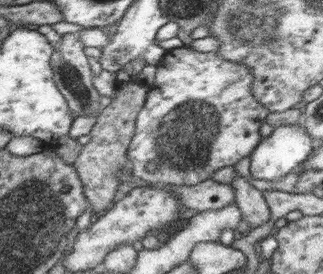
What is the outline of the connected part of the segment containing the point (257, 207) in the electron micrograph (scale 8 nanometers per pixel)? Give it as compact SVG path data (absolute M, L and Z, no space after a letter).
M236 176L230 186L234 188L235 202L242 213L243 223L254 228L270 220L269 206L264 199L263 192L251 186L242 176Z

